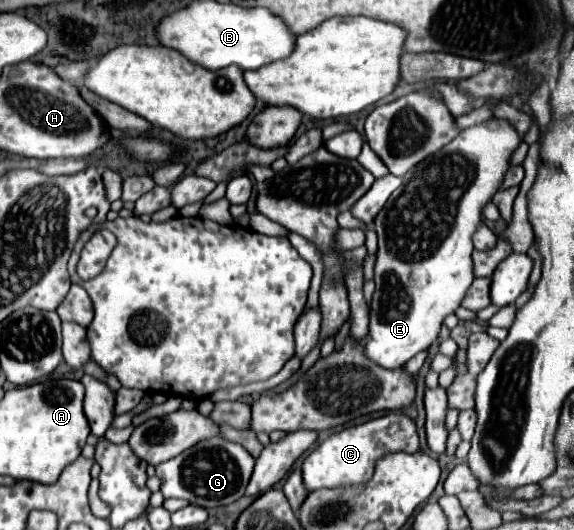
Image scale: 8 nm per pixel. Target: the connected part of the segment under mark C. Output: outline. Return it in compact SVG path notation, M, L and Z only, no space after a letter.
M400 411L370 419L366 423L346 427L338 433L332 433L326 441L322 441L318 447L314 447L308 457L302 463L302 475L304 485L308 491L322 489L322 487L340 487L348 483L362 483L372 477L374 463L380 455L392 453L392 451L406 451L414 453L418 451L418 433L410 417L402 415Z

